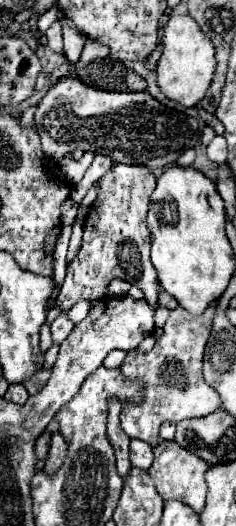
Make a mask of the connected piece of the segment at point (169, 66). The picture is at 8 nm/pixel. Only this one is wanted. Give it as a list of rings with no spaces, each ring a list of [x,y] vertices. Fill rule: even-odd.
[[[171,16],[163,28],[163,52],[157,62],[157,86],[169,98],[181,106],[195,106],[211,86],[215,72],[215,48],[207,36],[199,30],[191,16]]]

